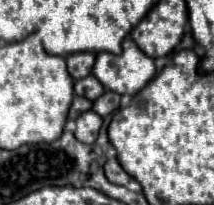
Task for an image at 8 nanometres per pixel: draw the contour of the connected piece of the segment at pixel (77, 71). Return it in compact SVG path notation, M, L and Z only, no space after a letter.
M72 53L66 57L68 63L68 73L72 75L72 79L82 79L88 77L92 73L94 67L94 53Z

